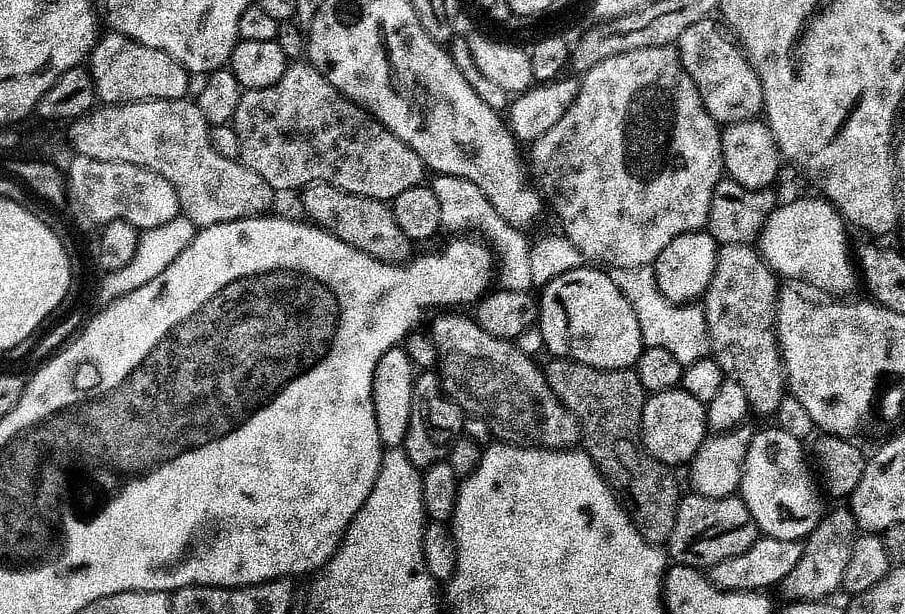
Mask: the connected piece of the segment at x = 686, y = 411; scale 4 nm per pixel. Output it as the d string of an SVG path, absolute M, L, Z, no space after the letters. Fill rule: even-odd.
M683 390L658 392L647 397L641 430L650 455L669 466L688 466L710 435L708 410L698 398L690 398Z

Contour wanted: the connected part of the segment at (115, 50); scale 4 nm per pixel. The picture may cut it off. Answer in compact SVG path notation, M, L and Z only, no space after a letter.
M123 34L97 39L90 57L96 95L105 105L133 104L139 100L182 100L189 95L187 69L170 54L151 49Z

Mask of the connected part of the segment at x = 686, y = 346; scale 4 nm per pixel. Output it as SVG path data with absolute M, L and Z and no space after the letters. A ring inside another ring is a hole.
M653 267L616 268L609 276L622 290L627 301L634 306L645 347L666 349L686 366L705 360L711 355L712 339L709 336L708 319L703 307L696 304L671 305L658 286L657 274Z

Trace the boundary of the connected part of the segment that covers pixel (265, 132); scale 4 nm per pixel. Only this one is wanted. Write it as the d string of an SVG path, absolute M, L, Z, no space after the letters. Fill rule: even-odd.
M311 62L303 63L289 66L278 86L244 93L234 121L242 163L280 194L295 188L303 190L311 184L329 184L355 196L391 202L406 190L421 187L426 177L422 158L365 108L347 100Z

